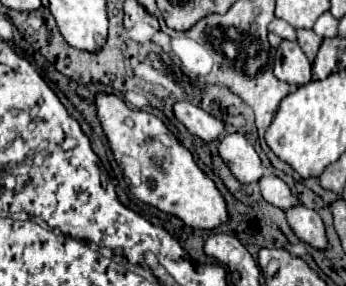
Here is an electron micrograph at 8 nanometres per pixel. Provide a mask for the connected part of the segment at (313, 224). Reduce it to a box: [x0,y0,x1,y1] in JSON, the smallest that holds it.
[286,205,328,249]

